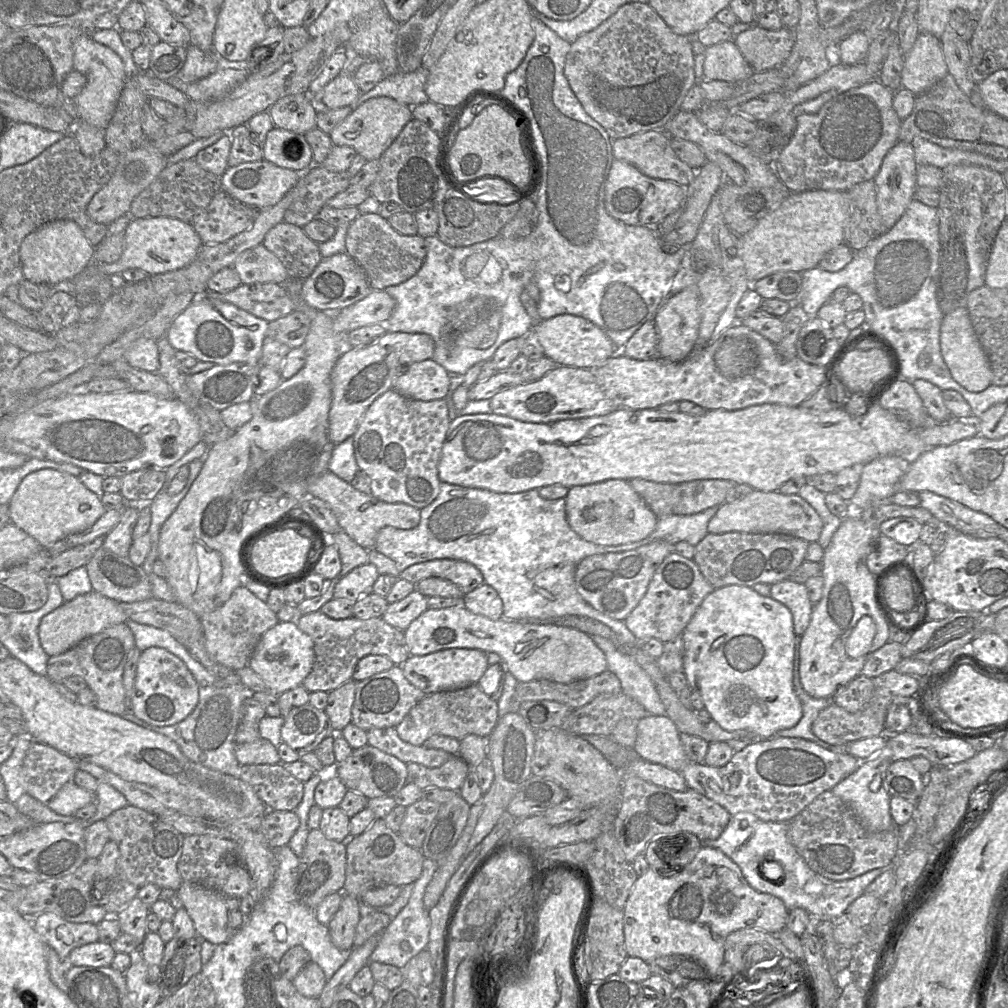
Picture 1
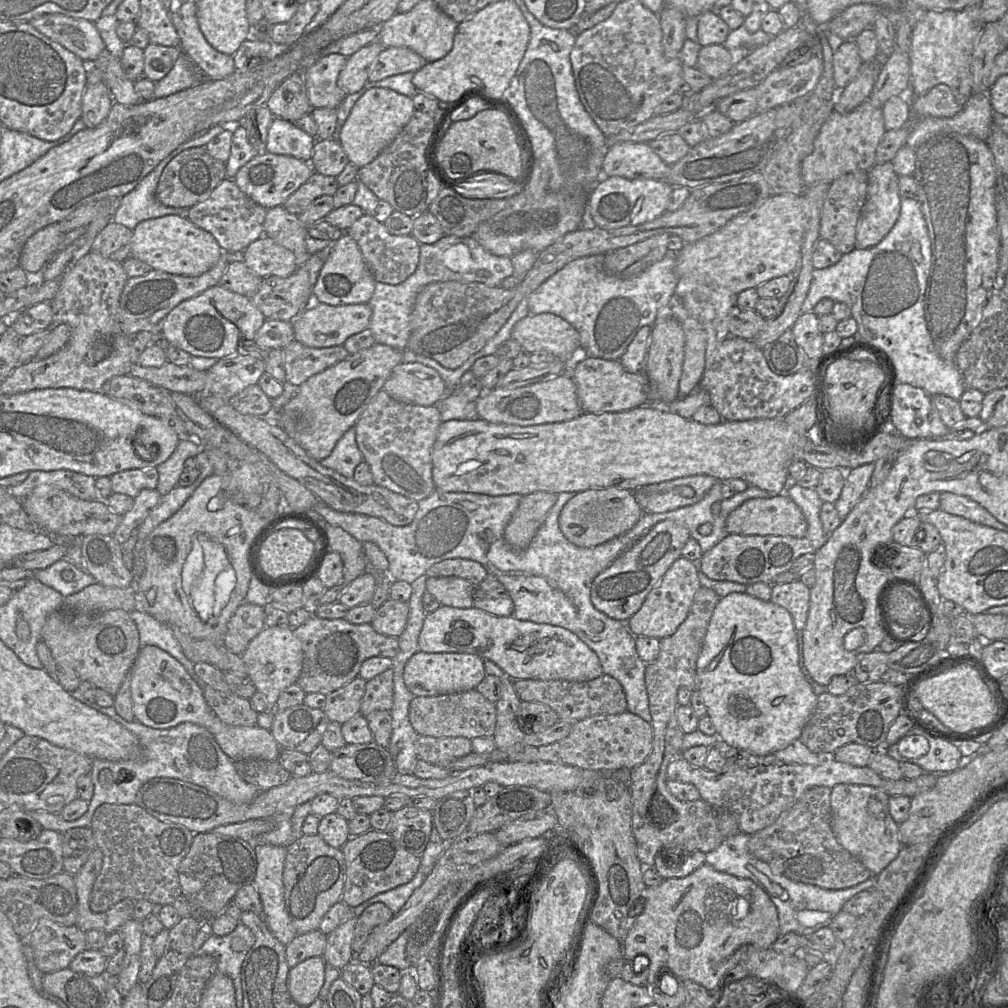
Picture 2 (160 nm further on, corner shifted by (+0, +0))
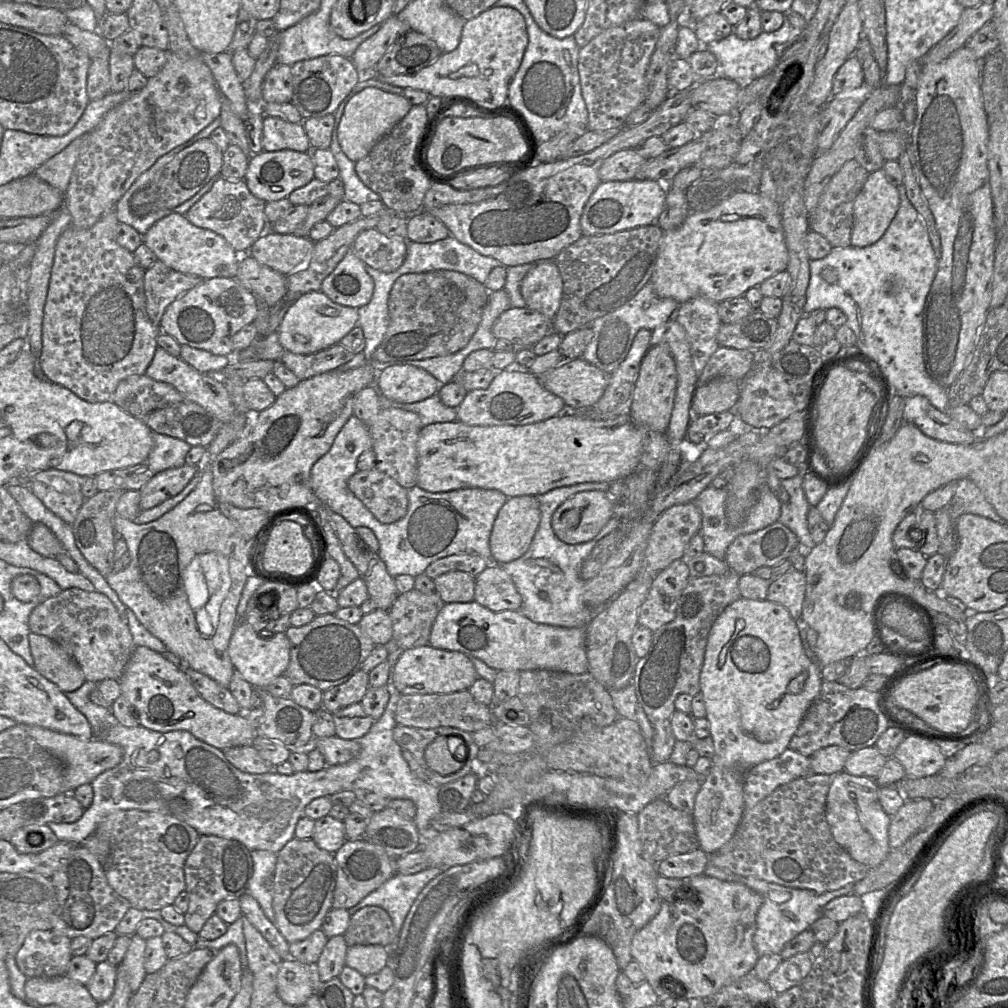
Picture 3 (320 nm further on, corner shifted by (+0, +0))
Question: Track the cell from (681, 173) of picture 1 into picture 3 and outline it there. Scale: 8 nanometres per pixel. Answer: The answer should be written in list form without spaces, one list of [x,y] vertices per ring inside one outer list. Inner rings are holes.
[[[623,149],[602,163],[599,177],[601,181],[632,180],[645,162],[646,159],[640,156],[635,149]]]

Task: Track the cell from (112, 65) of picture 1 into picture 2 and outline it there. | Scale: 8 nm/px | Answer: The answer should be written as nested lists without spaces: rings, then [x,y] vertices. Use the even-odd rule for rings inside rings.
[[[44,14],[31,19],[29,23],[87,64],[93,63],[106,49],[95,24],[87,20],[62,14]]]

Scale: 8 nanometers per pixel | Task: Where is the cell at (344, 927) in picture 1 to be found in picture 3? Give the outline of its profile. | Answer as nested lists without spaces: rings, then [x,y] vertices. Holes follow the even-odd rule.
[[[343,935],[328,938],[316,962],[316,971],[320,983],[339,976],[345,966],[347,948]]]

